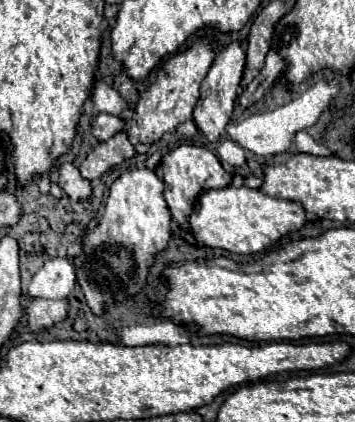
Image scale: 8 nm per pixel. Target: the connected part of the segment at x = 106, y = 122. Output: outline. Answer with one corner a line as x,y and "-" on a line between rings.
97,114
91,126
91,132
97,140
109,140
117,132
127,130
125,122
119,116
107,116
107,114

